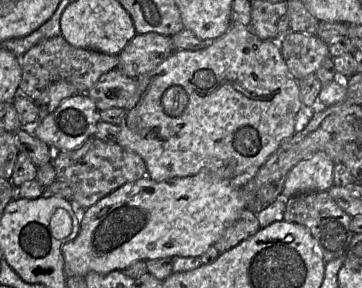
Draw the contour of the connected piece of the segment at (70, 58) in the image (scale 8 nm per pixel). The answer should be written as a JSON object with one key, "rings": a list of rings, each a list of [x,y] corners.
{"rings":[[[62,36],[45,39],[17,58],[21,68],[19,94],[24,94],[33,101],[37,100],[50,84],[60,80],[72,84],[77,93],[86,93],[103,74],[119,66],[117,55],[74,47]]]}

